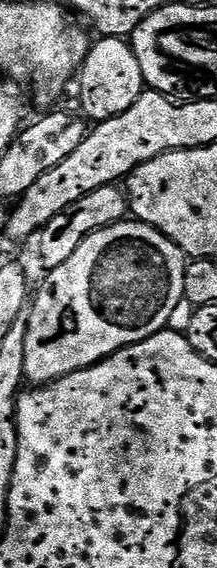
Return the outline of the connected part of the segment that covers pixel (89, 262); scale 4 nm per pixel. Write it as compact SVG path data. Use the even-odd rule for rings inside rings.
M124 219L86 237L81 247L61 263L61 267L46 274L43 286L36 293L34 290L27 313L29 331L25 335L26 380L35 387L49 385L168 328L169 315L184 304L188 264L188 258L168 237L142 221Z

